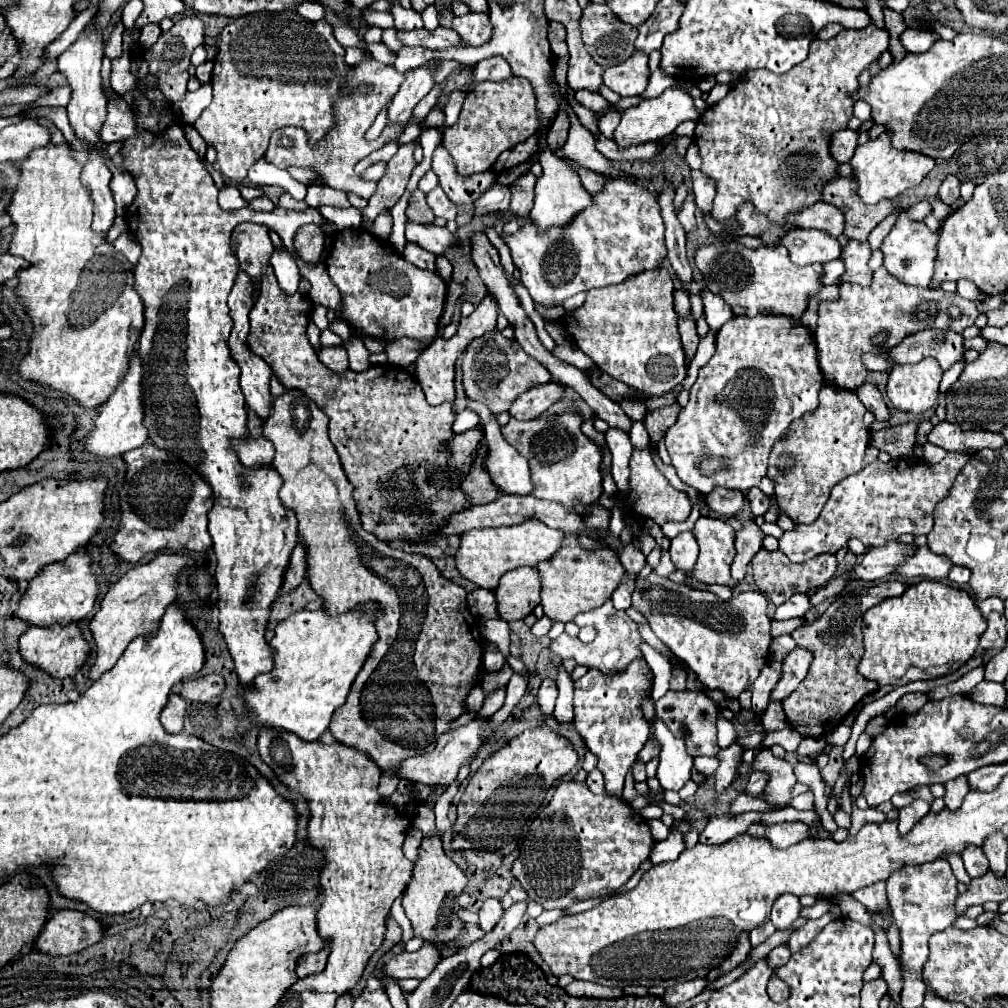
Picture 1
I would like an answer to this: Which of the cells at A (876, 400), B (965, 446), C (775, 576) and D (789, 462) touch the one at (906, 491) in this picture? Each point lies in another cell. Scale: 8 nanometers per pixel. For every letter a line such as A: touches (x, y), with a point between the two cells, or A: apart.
A: apart
B: touches (960, 452)
C: touches (803, 561)
D: touches (828, 498)

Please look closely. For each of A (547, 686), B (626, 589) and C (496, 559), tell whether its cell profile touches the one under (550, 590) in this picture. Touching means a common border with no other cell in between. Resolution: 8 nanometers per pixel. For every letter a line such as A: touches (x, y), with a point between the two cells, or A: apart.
A: apart
B: touches (613, 590)
C: touches (554, 552)

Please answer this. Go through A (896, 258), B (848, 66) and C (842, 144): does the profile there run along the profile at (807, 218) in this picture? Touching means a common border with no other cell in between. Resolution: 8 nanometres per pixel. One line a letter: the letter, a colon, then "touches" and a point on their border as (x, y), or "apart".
A: apart
B: touches (801, 210)
C: apart

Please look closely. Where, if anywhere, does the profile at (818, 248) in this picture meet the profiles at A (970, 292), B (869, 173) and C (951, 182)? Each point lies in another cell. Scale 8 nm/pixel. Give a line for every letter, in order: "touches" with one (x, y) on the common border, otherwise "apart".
A: apart
B: apart
C: apart

